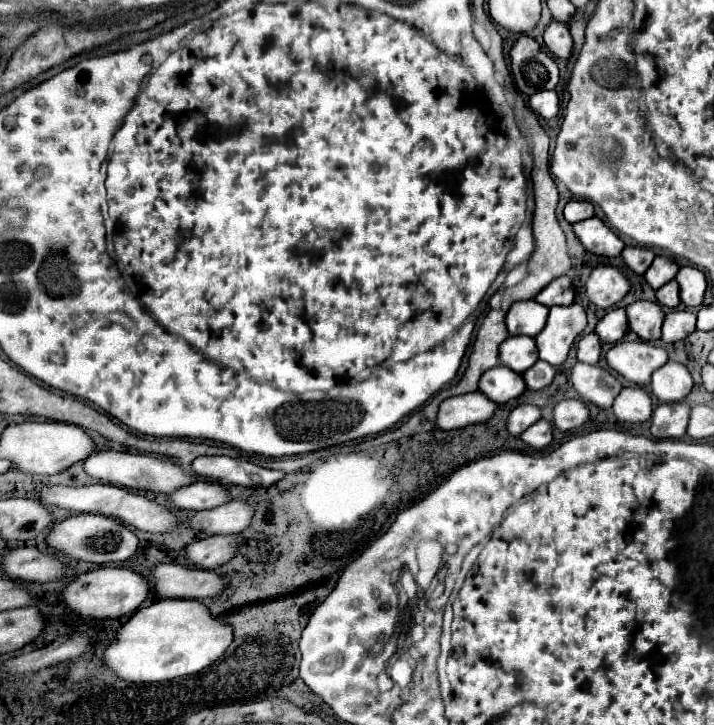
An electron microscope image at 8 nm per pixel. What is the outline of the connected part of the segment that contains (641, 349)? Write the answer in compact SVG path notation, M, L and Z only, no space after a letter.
M620 341L606 353L606 359L608 365L624 379L644 385L650 381L654 369L662 367L668 361L668 355L662 347L650 345L646 341Z

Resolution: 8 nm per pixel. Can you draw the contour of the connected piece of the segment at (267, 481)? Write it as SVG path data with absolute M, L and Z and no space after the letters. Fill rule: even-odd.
M196 457L196 461L192 463L192 471L224 485L244 487L270 487L284 477L282 471L264 469L254 463L232 457Z

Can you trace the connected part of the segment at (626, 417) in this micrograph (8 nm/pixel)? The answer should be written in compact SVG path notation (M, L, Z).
M624 387L614 399L614 415L626 423L644 423L652 415L652 399L642 387Z

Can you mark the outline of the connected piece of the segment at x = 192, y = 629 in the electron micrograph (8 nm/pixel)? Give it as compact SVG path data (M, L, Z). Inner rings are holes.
M160 599L152 603L150 607L138 609L116 633L116 637L110 641L110 645L104 651L104 665L114 671L120 679L132 681L132 683L154 683L154 681L168 681L176 677L194 675L214 661L218 661L224 651L232 643L232 627L216 617L212 617L210 609L198 601L198 599Z

